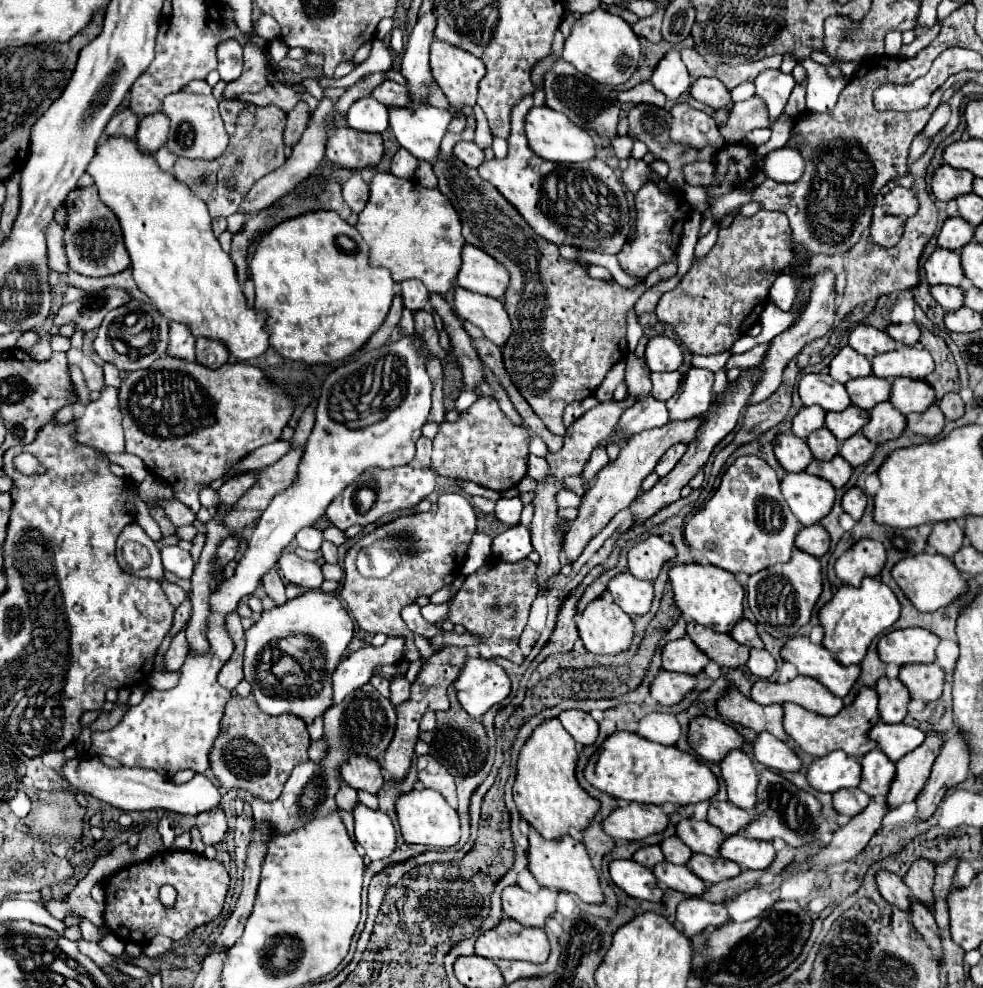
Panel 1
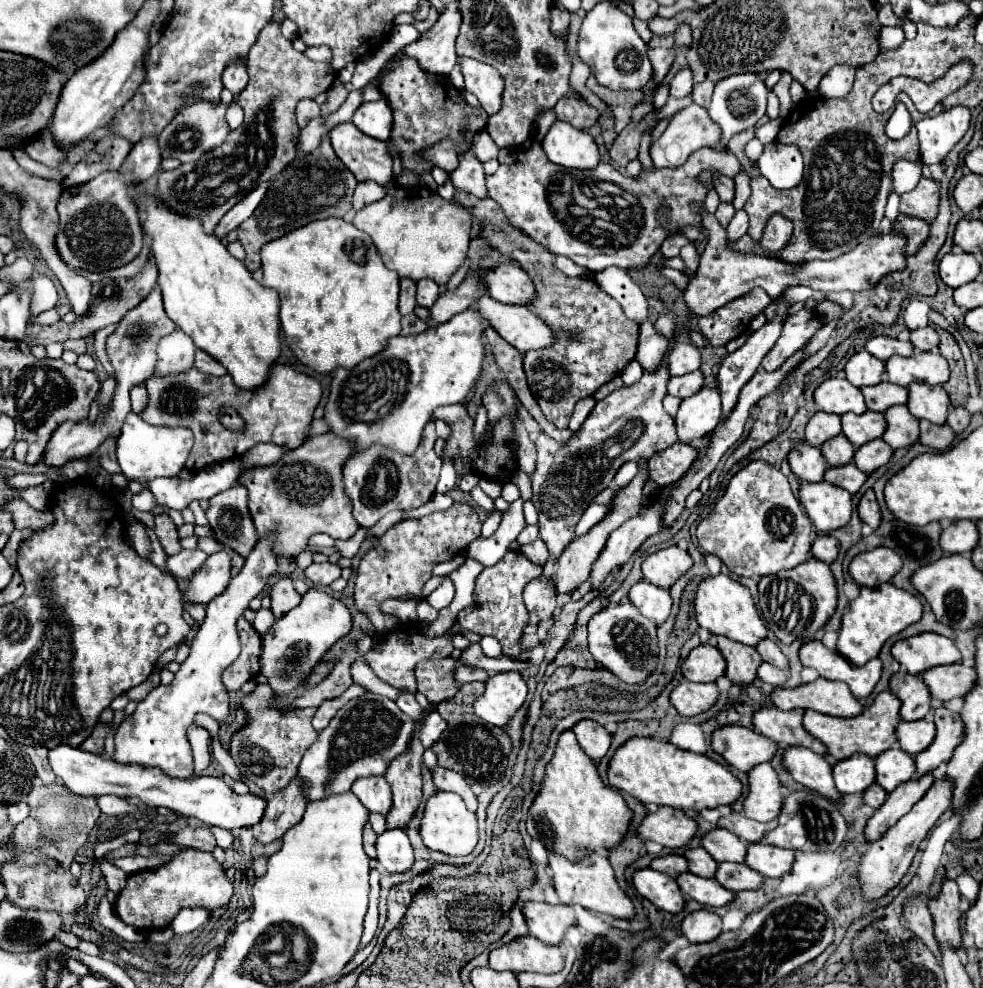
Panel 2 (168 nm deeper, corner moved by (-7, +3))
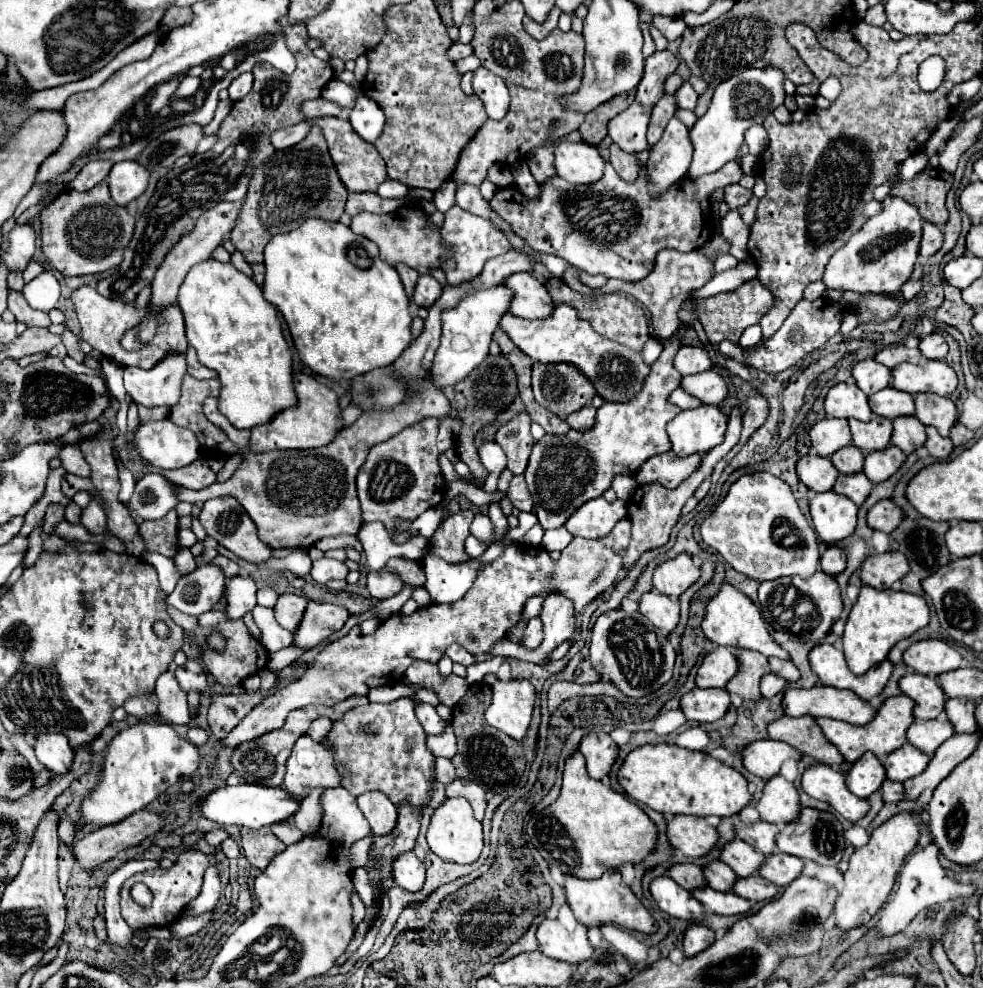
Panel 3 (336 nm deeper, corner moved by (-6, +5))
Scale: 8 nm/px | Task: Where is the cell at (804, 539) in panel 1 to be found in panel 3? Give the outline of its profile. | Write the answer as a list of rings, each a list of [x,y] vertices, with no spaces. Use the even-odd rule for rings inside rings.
[[[829,545],[825,549],[825,553],[821,555],[821,569],[825,573],[829,573],[829,575],[837,575],[837,573],[841,573],[845,569],[845,561],[847,559],[845,559],[843,549],[837,547],[837,545]]]

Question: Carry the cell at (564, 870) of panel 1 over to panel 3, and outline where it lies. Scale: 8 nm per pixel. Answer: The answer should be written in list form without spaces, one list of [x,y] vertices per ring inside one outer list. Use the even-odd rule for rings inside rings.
[[[607,869],[599,879],[579,879],[575,875],[565,875],[565,895],[567,895],[567,905],[571,907],[577,921],[581,921],[587,927],[617,923],[625,929],[641,933],[657,931],[655,919],[649,915],[643,903],[633,895],[633,891],[623,883],[617,869]]]

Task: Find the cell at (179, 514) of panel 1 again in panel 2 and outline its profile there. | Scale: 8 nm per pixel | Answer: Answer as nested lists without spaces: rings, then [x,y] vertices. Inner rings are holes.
[[[148,489],[136,493],[136,495],[132,497],[132,505],[134,505],[138,511],[152,511],[152,509],[156,507],[156,503],[154,503],[154,499],[152,499],[152,493],[150,493]]]

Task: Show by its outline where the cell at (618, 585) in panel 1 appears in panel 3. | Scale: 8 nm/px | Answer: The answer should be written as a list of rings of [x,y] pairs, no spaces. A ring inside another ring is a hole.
[[[655,589],[643,593],[639,601],[639,611],[655,623],[663,633],[671,633],[679,623],[679,601],[657,593]]]

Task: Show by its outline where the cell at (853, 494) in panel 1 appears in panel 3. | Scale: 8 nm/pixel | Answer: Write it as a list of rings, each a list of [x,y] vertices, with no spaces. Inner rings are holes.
[[[889,499],[877,501],[867,513],[867,525],[871,529],[879,529],[885,533],[891,533],[897,527],[899,519],[903,519],[903,513]]]

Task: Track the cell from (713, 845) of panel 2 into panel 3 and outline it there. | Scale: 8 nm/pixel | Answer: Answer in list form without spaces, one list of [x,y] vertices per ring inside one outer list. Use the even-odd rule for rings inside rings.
[[[733,839],[721,849],[719,859],[727,863],[739,877],[751,877],[757,875],[757,869],[761,867],[765,855],[759,855],[759,851],[755,851],[741,839]]]

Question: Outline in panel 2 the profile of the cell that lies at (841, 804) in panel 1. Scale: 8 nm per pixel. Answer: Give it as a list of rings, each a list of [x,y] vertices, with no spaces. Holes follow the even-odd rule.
[[[874,783],[874,785],[864,793],[864,801],[866,801],[866,805],[878,809],[878,807],[886,801],[886,795],[888,795],[888,793],[886,793],[878,783]]]

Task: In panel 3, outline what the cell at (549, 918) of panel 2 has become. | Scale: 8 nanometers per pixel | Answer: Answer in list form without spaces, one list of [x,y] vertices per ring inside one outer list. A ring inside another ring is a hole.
[[[543,919],[537,927],[537,941],[539,949],[559,961],[567,961],[577,965],[593,955],[593,947],[587,941],[587,927],[577,923],[573,931],[567,931],[559,919]]]

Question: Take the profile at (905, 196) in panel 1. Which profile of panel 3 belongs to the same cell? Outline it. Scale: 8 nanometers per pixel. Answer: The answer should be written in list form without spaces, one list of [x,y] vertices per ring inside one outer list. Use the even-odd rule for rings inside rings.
[[[925,169],[913,181],[895,185],[891,189],[891,195],[901,197],[907,203],[915,205],[925,221],[943,227],[943,223],[947,221],[945,197],[951,185],[953,185],[951,173],[943,169]]]

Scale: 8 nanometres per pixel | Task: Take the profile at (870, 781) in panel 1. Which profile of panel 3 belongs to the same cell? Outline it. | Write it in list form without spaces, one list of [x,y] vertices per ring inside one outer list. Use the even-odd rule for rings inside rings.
[[[905,743],[897,751],[885,755],[881,761],[883,761],[883,767],[887,771],[887,779],[905,781],[909,777],[919,775],[927,767],[929,757],[925,753],[921,753],[919,749],[915,749],[913,745]]]

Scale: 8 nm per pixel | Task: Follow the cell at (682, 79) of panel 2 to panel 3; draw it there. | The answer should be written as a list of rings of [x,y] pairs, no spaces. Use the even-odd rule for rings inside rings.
[[[685,81],[677,91],[675,91],[675,95],[673,95],[675,99],[677,99],[677,105],[681,107],[681,109],[695,109],[695,103],[697,103],[697,93],[693,91],[693,87],[691,87],[691,83],[689,81]]]

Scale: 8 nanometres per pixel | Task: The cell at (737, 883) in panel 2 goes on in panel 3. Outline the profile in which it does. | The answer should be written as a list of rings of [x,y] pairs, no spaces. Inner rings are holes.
[[[755,875],[755,877],[745,877],[737,879],[733,883],[733,893],[749,899],[749,901],[769,901],[777,895],[777,887],[769,883],[767,879]]]

